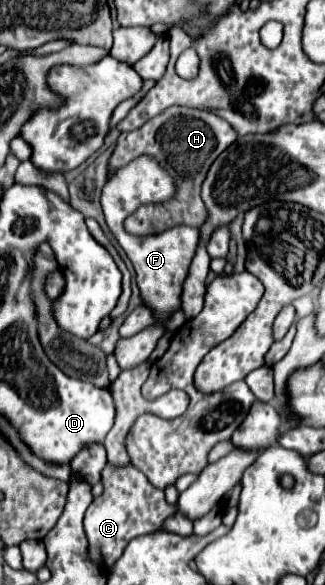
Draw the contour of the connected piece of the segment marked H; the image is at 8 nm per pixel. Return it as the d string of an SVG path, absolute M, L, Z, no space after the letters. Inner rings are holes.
M171 106L163 114L151 118L141 128L131 132L121 132L117 138L115 152L109 160L109 172L113 172L119 166L125 166L129 160L137 158L139 154L151 154L159 160L159 164L175 178L177 194L175 200L165 202L161 206L143 206L133 216L127 218L125 230L131 234L157 234L177 224L187 226L203 226L209 218L209 212L205 208L205 202L201 200L201 184L205 180L205 174L213 160L227 150L237 140L235 130L231 130L229 122L223 118L195 108L183 108L183 106Z

